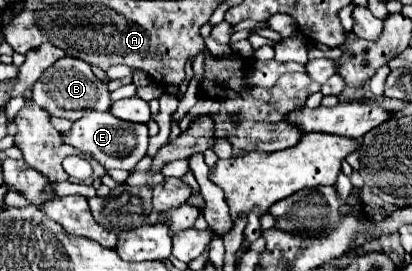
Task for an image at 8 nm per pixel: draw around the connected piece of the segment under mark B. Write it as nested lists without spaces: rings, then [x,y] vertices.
[[[74,57],[60,59],[54,67],[50,67],[36,83],[34,83],[34,103],[46,109],[52,117],[62,117],[68,121],[78,121],[88,111],[110,111],[112,99],[108,87],[94,77],[90,65],[78,61]]]

